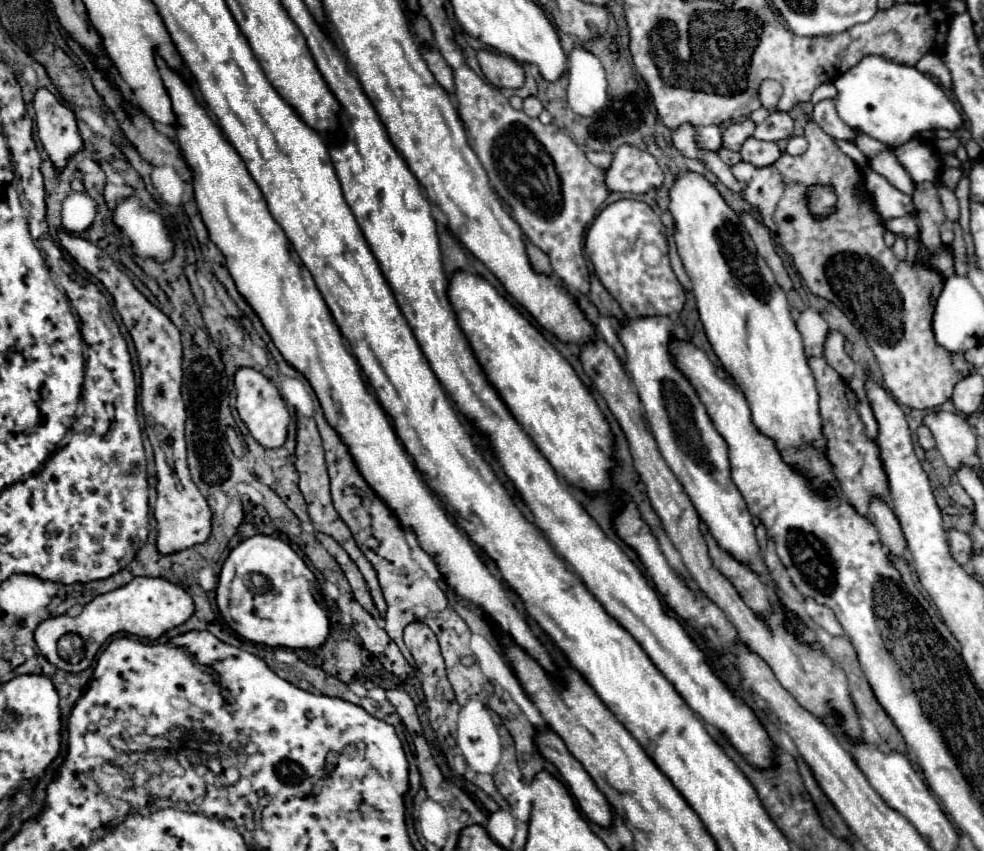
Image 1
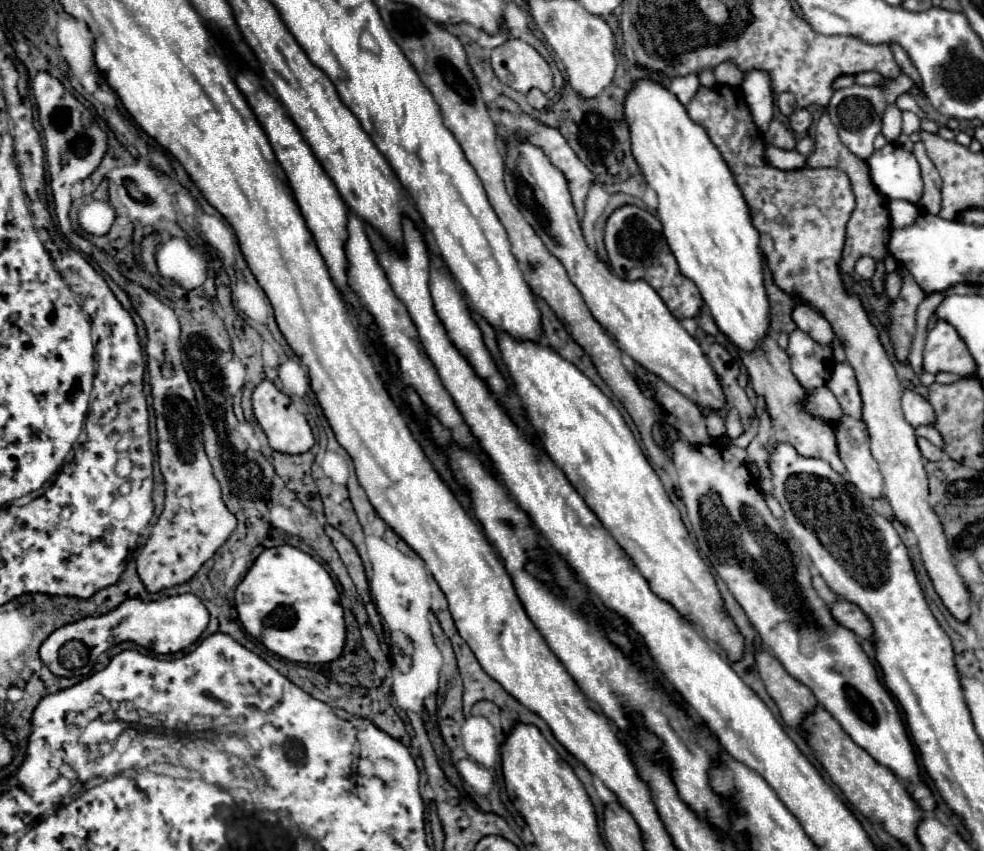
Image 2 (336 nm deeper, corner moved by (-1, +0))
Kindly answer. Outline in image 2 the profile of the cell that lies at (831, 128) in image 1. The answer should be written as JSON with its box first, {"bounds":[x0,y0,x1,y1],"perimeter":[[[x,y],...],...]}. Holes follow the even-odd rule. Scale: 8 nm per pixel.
{"bounds":[827,74,915,160],"perimeter":[[[901,74],[899,80],[887,80],[885,86],[879,86],[879,88],[867,88],[867,86],[853,84],[849,88],[835,90],[835,94],[833,94],[833,98],[827,106],[827,112],[829,112],[829,118],[833,120],[833,124],[839,132],[841,142],[855,156],[867,160],[873,154],[873,140],[881,132],[881,114],[883,114],[883,110],[887,108],[887,104],[893,104],[899,94],[909,92],[913,86],[915,86],[915,82],[907,74]]]}

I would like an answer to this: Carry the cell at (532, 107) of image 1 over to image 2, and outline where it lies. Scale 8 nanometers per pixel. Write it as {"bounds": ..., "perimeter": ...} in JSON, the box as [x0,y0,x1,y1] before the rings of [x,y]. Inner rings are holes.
{"bounds":[527,88,549,110],"perimeter":[[[533,88],[533,90],[527,92],[527,102],[529,102],[533,108],[543,110],[543,108],[549,104],[549,98],[547,98],[543,92],[539,92],[537,88]]]}

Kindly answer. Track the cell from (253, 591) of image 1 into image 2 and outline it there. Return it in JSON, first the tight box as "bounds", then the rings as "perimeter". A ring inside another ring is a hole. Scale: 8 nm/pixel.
{"bounds":[235,546,345,664],"perimeter":[[[293,546],[263,550],[235,590],[235,608],[243,628],[267,650],[301,664],[335,660],[345,644],[343,608],[329,572]]]}

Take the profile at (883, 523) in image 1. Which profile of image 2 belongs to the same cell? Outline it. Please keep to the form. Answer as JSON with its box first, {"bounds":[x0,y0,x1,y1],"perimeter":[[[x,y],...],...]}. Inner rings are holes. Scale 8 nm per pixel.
{"bounds":[839,416,883,500],"perimeter":[[[851,416],[839,418],[839,456],[847,466],[849,482],[867,498],[875,500],[883,496],[883,476],[869,452],[869,434],[863,420]]]}

